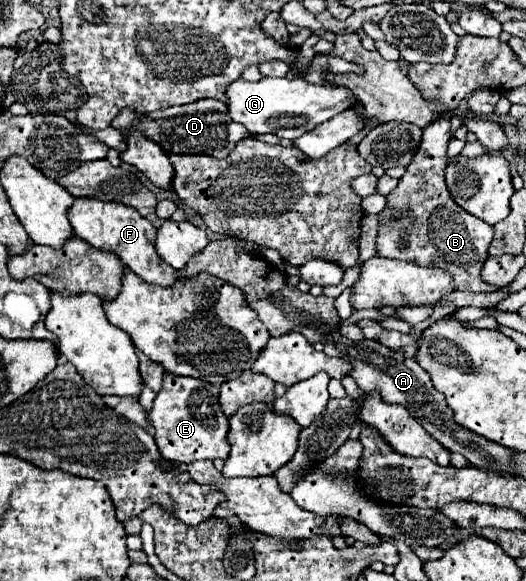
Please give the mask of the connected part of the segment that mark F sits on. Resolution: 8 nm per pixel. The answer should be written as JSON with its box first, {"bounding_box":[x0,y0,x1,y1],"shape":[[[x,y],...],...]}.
{"bounding_box":[68,197,180,287],"shape":[[[76,197],[68,211],[68,219],[72,223],[74,233],[80,239],[88,241],[96,249],[114,251],[120,257],[120,261],[146,283],[166,287],[180,277],[178,271],[172,269],[168,263],[164,263],[156,253],[154,249],[156,227],[148,219],[144,219],[136,209],[114,203],[114,201],[100,201],[96,197]]]}

